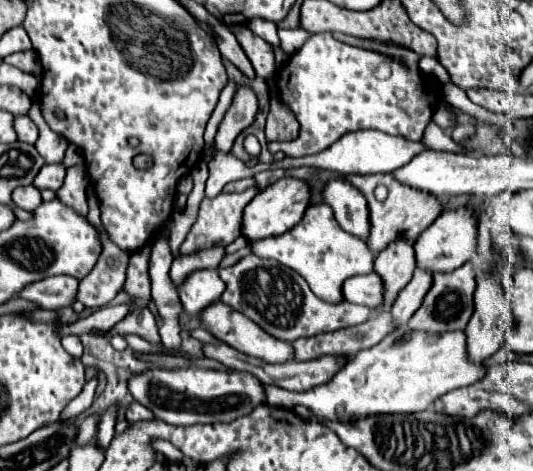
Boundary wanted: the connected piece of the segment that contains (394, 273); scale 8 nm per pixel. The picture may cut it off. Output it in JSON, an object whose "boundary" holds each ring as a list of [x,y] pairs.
{"boundary":[[[394,239],[386,249],[378,253],[374,269],[384,279],[384,303],[390,305],[392,299],[396,299],[396,295],[400,293],[400,289],[406,287],[406,283],[412,279],[412,273],[416,269],[414,241]]]}

